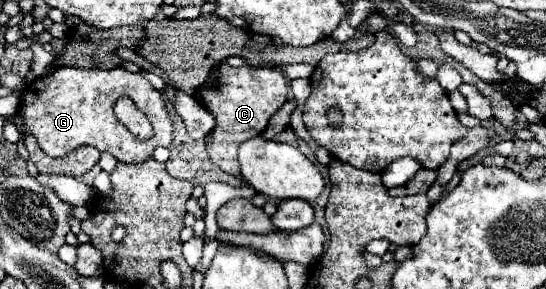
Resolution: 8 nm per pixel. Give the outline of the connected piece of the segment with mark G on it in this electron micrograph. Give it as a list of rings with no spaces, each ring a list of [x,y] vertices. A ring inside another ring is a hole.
[[[58,67],[52,73],[38,77],[32,85],[26,85],[20,103],[20,113],[26,121],[26,133],[38,139],[42,151],[50,157],[64,157],[82,145],[90,145],[98,151],[112,153],[118,161],[140,163],[152,155],[156,147],[168,147],[172,143],[172,121],[166,111],[166,101],[138,73],[114,69],[76,69]],[[128,95],[136,107],[148,117],[154,127],[152,139],[138,139],[116,119],[112,107],[118,97]]]

